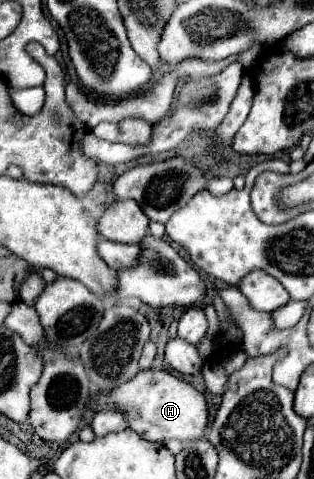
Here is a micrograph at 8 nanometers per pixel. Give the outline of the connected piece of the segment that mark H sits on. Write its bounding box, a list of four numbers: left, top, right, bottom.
[90,369,208,443]

